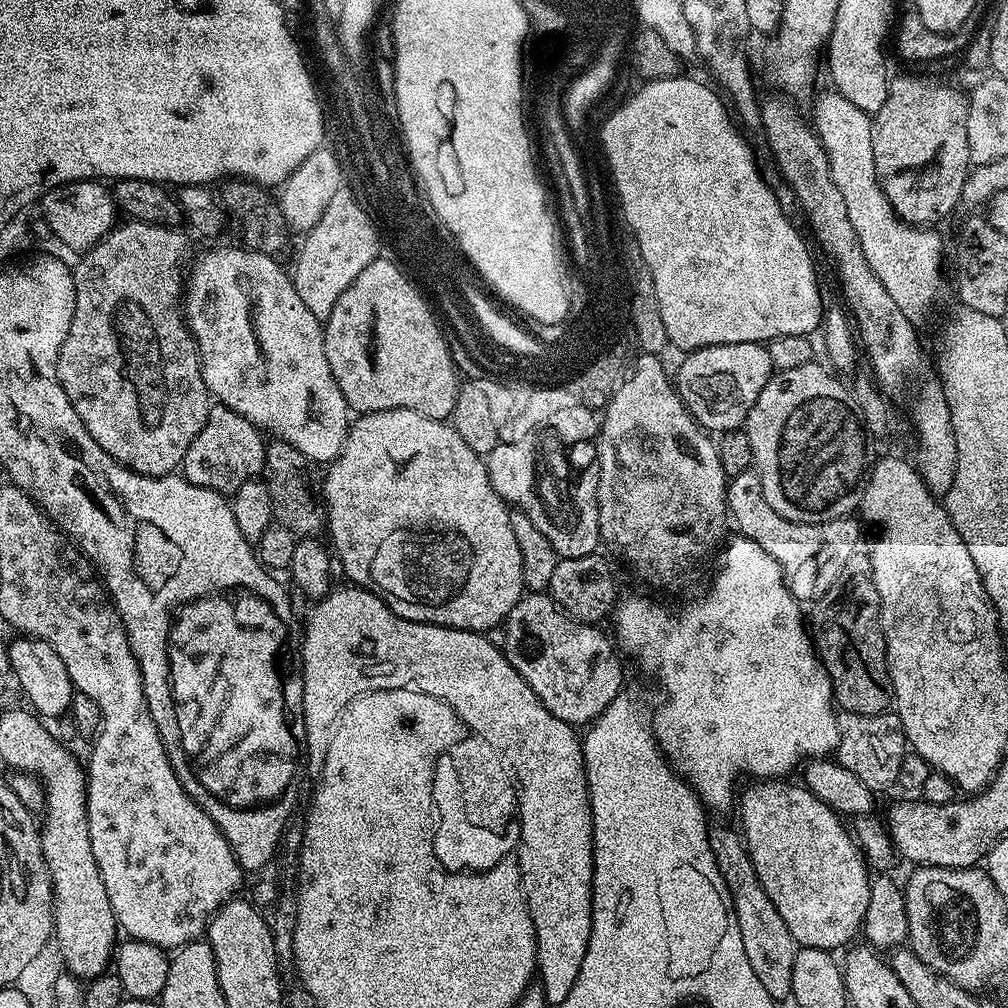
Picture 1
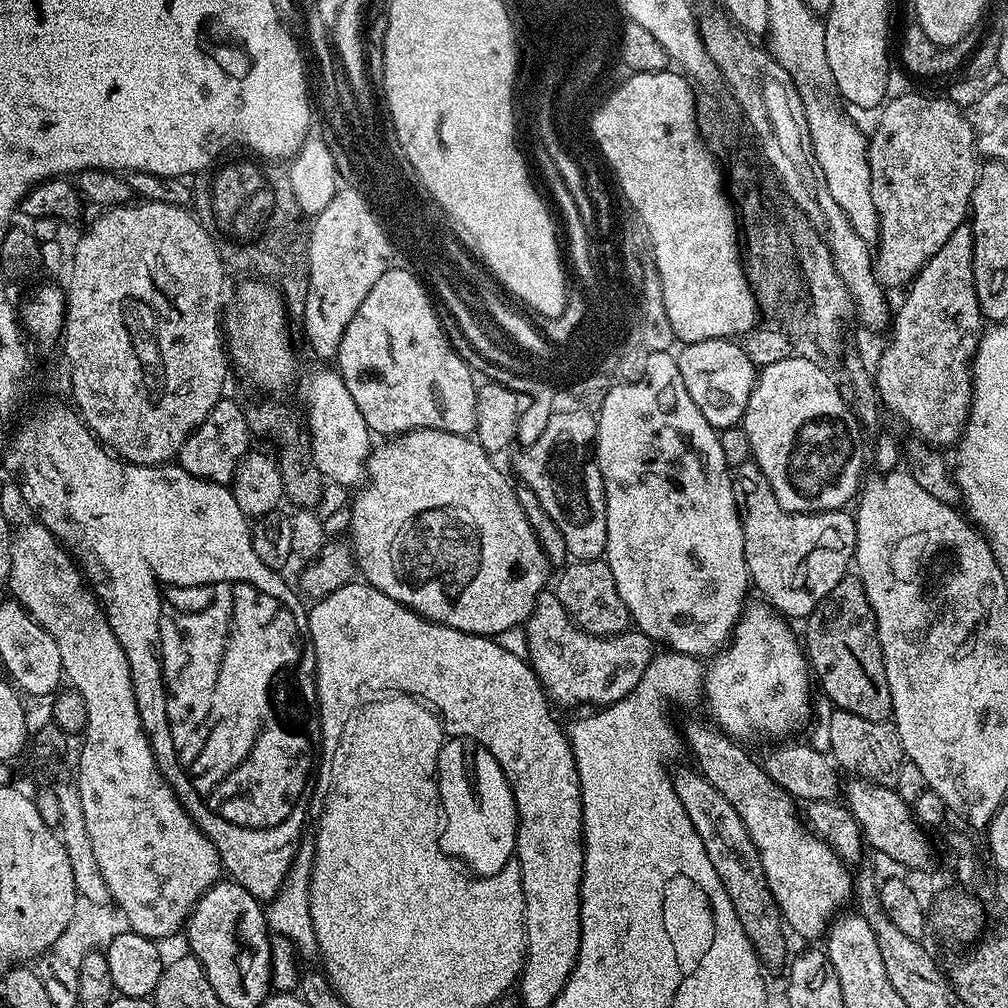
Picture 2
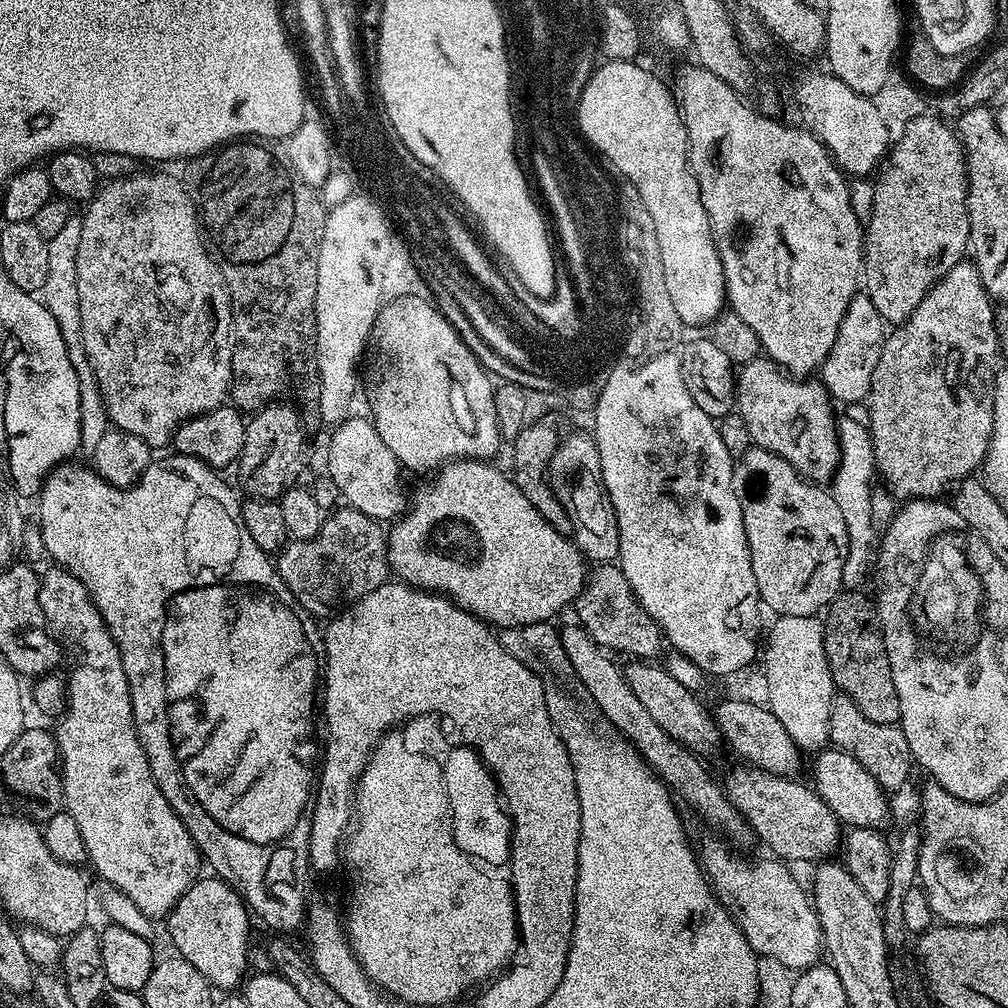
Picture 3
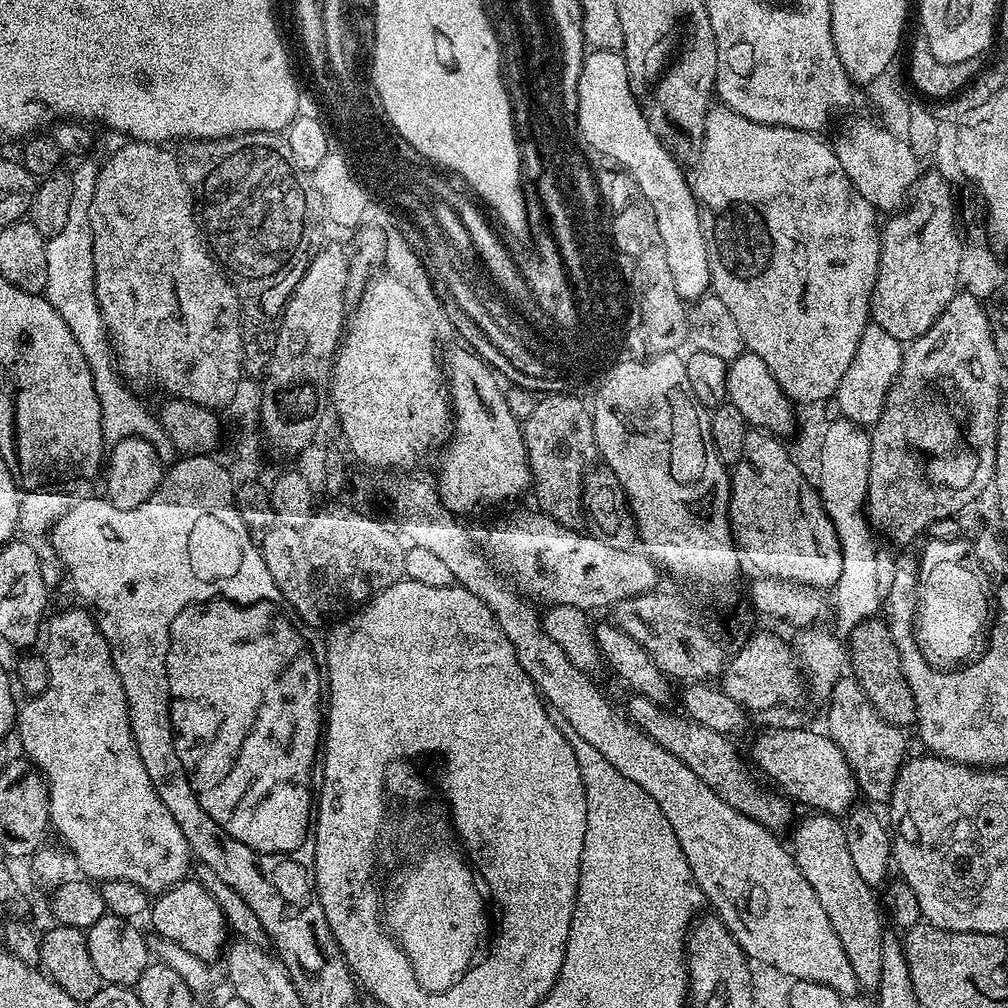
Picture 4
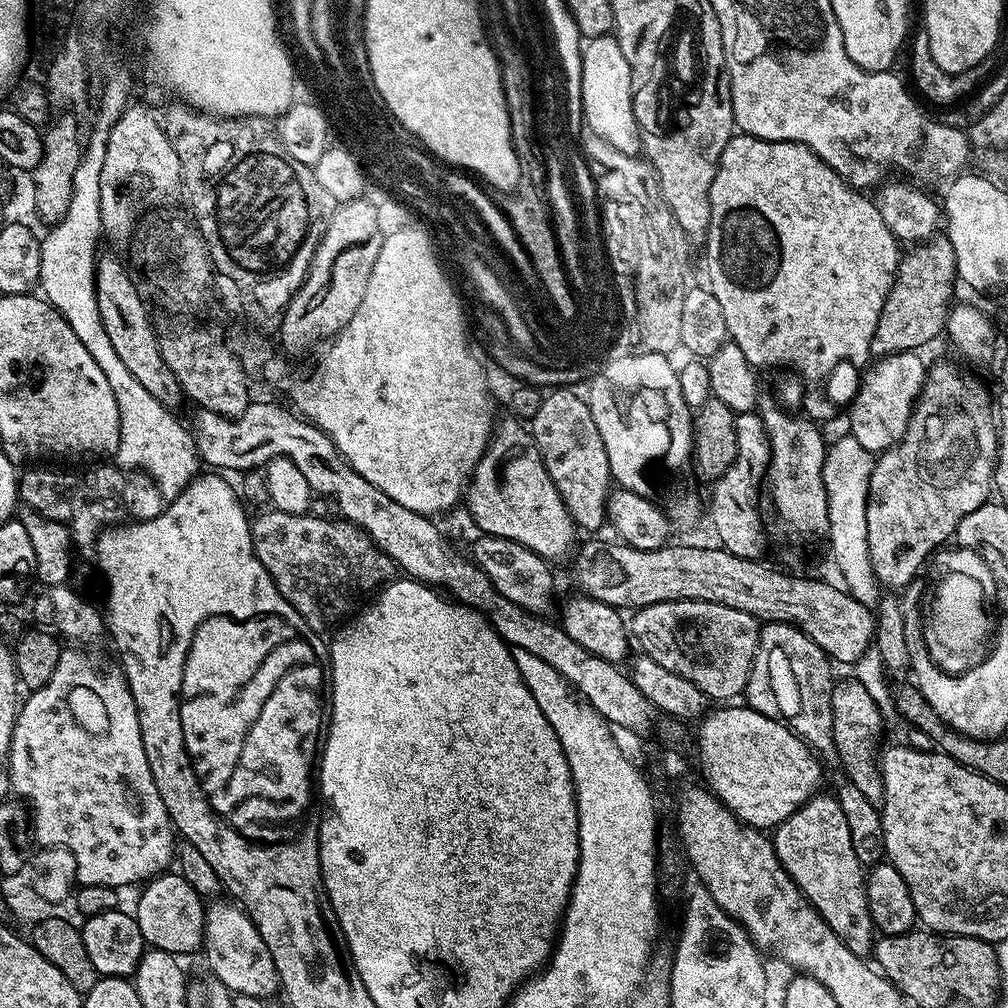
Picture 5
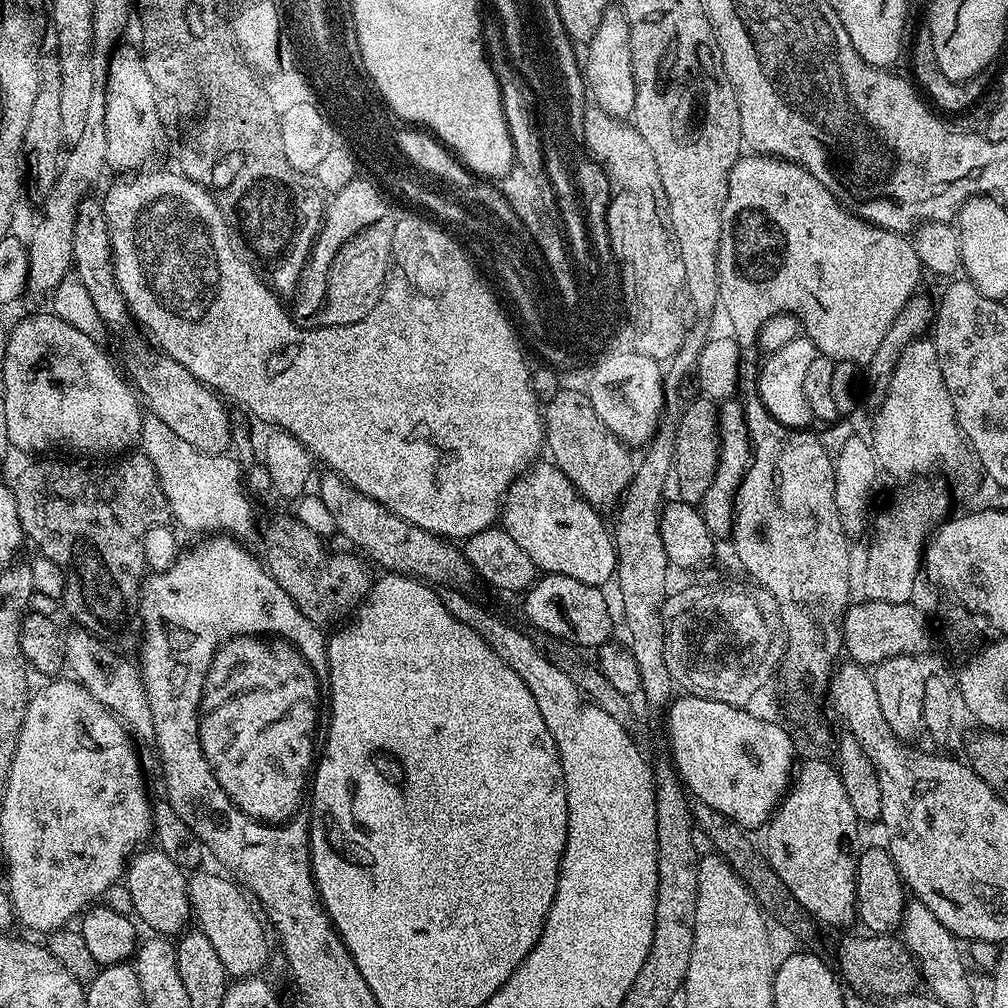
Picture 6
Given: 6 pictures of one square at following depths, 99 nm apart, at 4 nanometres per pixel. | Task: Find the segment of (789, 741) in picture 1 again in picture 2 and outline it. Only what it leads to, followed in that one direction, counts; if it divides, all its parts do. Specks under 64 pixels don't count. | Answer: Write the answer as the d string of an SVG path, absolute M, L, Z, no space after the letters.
M759 602L759 603L760 604L749 603L747 605L747 607L745 607L744 611L741 612L741 614L740 614L740 620L736 624L736 631L733 632L731 640L729 640L727 645L725 647L721 648L720 651L717 652L715 656L711 657L710 663L707 665L706 671L704 673L704 686L702 689L702 696L705 696L705 698L708 699L709 714L707 713L707 715L709 717L711 717L711 719L714 721L716 727L722 729L725 732L725 734L728 736L731 736L733 738L744 738L744 737L740 737L740 736L780 736L780 737L776 737L776 738L788 738L788 737L791 737L788 735L790 735L791 732L794 731L795 728L799 726L799 724L804 724L807 722L808 715L810 715L809 716L809 720L810 720L810 717L813 715L813 712L814 712L814 699L812 700L812 688L810 685L808 685L808 676L809 676L809 680L810 680L810 660L809 660L809 657L806 655L805 649L802 647L801 641L798 639L798 636L797 636L798 641L796 641L796 636L794 633L792 633L791 626L788 625L791 623L789 623L789 621L787 619L785 619L785 617L781 616L779 612L777 612L777 611L773 610L771 607L769 607L769 605L767 603L764 603L764 602Z

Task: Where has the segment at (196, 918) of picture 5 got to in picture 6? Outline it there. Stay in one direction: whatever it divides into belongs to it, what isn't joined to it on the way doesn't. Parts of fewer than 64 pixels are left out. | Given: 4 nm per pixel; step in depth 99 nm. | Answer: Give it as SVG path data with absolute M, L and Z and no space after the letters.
M141 847L131 857L126 869L126 883L130 890L130 898L134 898L132 912L138 920L140 915L139 923L149 924L153 933L172 938L189 927L190 917L193 915L192 903L188 897L188 876L185 869L171 861L161 848L148 847Z

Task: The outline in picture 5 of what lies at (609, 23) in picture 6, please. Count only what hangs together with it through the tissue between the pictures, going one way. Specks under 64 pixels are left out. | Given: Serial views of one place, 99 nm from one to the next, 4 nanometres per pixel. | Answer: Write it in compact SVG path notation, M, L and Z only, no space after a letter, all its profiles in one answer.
M615 35L591 37L581 51L581 106L583 123L591 135L602 138L622 150L622 154L635 156L641 151L640 127L636 124L632 109L632 75L618 46Z

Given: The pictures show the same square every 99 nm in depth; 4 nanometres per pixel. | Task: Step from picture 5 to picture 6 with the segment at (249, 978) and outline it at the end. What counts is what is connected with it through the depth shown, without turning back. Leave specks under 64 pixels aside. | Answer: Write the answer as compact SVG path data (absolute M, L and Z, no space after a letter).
M193 871L188 876L188 897L192 903L195 923L196 920L200 923L197 924L199 931L204 932L206 938L210 938L210 943L214 945L218 958L222 958L222 966L228 971L229 977L257 975L261 971L260 967L268 960L268 936L264 933L265 921L258 915L245 889L235 879L219 871L216 871L217 873L202 871Z

